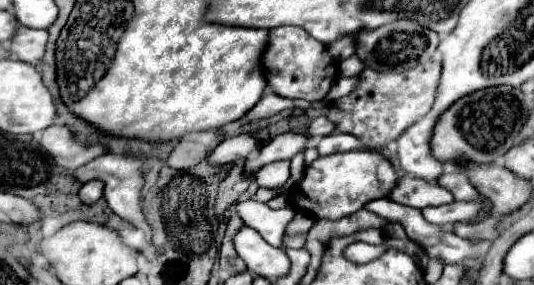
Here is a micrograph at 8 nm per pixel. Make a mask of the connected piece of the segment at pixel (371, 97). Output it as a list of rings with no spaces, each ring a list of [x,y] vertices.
[[[428,62],[404,72],[374,72],[364,68],[360,72],[360,84],[346,96],[334,100],[328,106],[328,120],[334,124],[334,132],[344,132],[360,138],[368,150],[382,150],[388,142],[394,142],[416,120],[430,112],[442,66]]]

